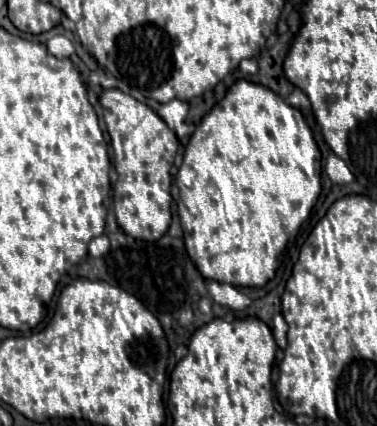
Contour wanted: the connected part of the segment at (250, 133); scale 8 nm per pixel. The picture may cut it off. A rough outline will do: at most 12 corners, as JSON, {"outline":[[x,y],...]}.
{"outline":[[244,78],[176,186],[204,278],[264,286],[322,188],[298,109]]}

